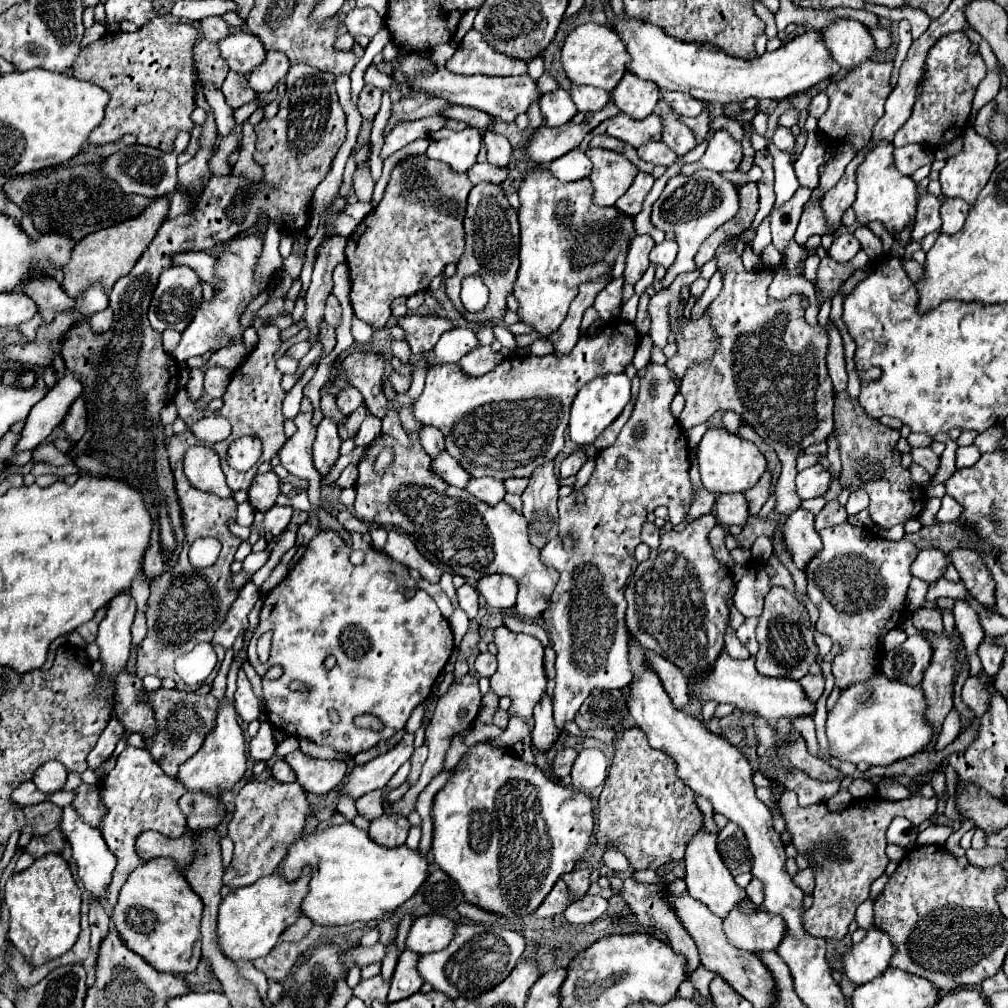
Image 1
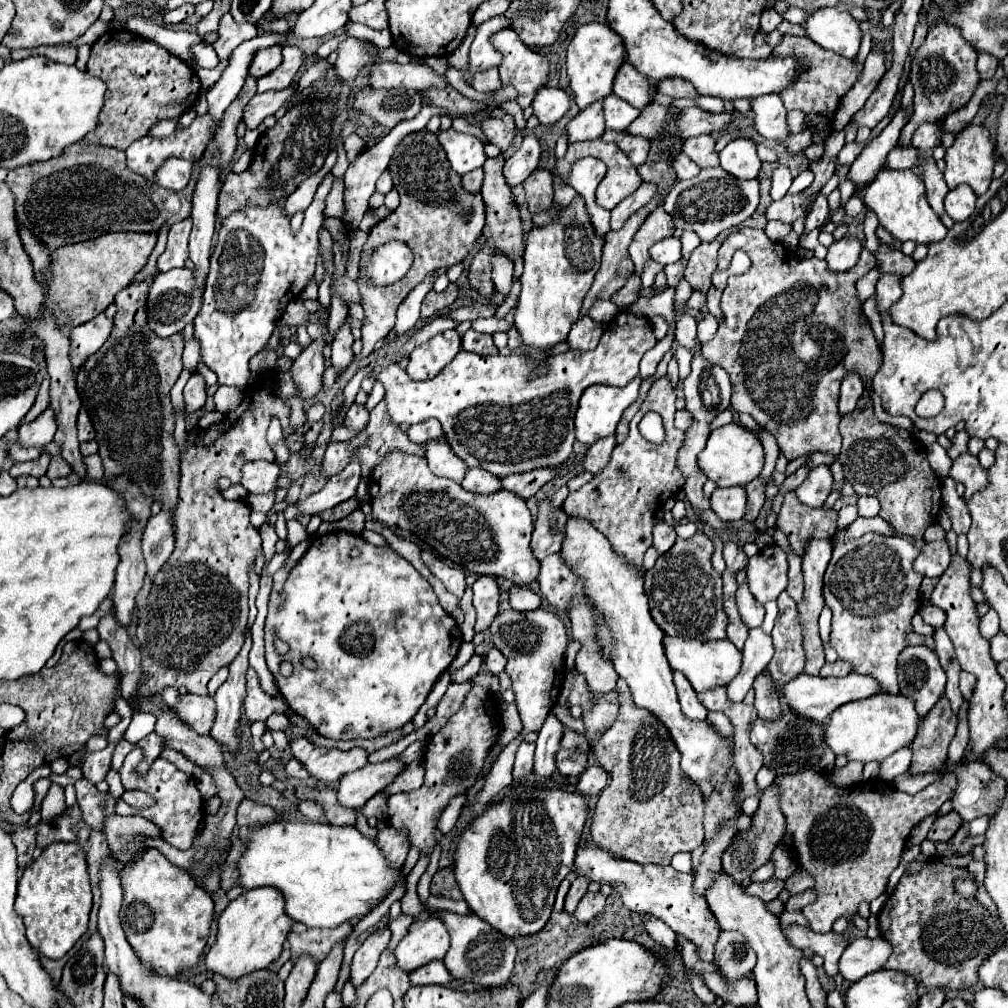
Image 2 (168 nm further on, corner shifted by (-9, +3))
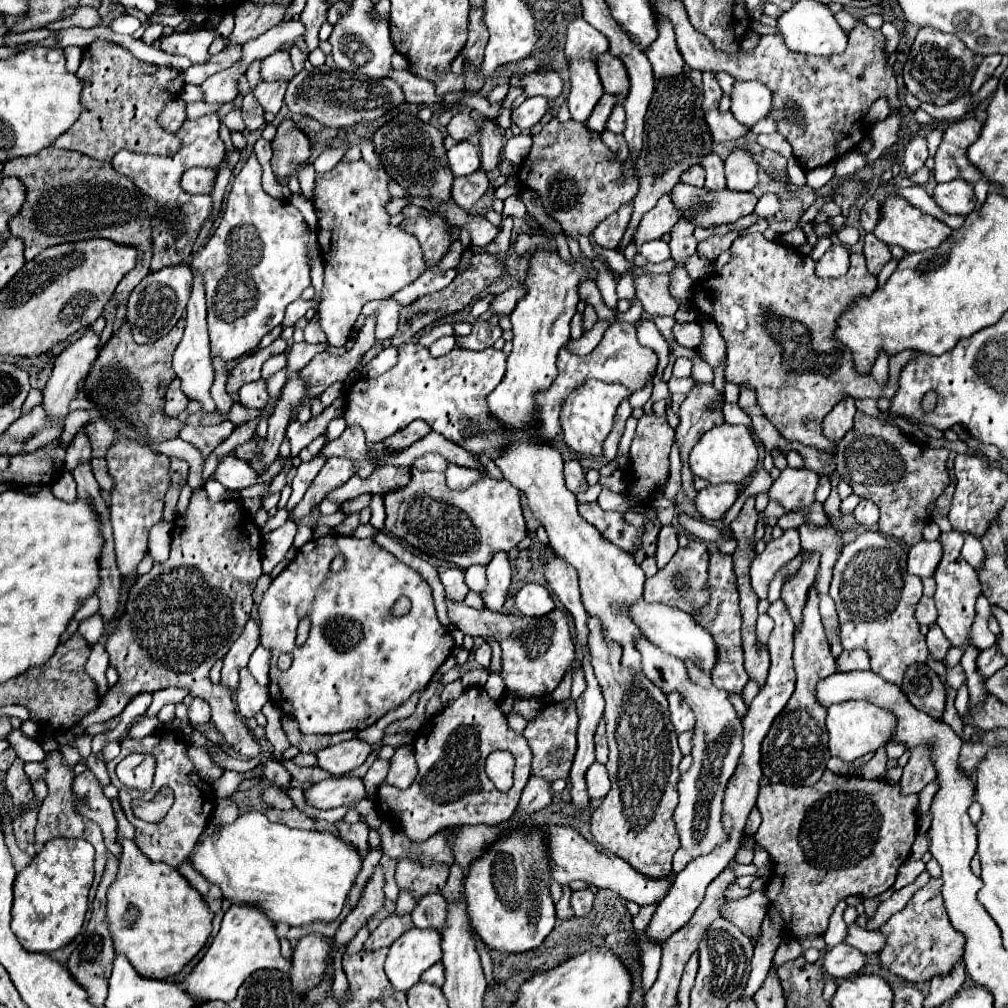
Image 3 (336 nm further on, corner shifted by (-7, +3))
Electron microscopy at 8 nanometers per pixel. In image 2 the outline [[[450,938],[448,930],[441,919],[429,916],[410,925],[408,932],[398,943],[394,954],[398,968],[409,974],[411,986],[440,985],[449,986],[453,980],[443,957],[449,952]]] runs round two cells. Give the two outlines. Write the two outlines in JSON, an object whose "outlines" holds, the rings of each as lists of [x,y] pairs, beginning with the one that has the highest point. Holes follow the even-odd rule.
{"outlines":[[[[429,916],[410,925],[393,955],[398,968],[410,974],[427,963],[443,960],[449,945],[449,933],[442,920]]],[[[443,960],[432,961],[415,969],[409,974],[411,986],[419,985],[440,985],[449,986],[453,980]]]]}

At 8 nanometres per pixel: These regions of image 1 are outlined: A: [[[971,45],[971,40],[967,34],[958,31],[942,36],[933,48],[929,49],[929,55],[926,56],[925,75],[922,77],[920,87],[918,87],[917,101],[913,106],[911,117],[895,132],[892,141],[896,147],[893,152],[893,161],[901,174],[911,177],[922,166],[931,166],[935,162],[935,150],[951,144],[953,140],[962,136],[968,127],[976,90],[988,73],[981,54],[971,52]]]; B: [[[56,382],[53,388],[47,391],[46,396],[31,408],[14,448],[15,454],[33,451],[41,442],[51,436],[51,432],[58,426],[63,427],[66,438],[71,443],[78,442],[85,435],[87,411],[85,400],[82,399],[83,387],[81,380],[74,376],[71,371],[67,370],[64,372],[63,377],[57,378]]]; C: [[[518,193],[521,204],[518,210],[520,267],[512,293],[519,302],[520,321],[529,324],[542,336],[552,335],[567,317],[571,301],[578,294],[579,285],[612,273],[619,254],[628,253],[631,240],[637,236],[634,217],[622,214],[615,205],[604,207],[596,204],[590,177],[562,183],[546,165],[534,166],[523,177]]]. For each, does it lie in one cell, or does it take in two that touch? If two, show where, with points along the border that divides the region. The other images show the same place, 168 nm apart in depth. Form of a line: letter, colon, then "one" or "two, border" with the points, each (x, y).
A: two, border (896, 147), (916, 142), (935, 149)
B: two, border (81, 397), (70, 406), (64, 415), (61, 425)
C: one

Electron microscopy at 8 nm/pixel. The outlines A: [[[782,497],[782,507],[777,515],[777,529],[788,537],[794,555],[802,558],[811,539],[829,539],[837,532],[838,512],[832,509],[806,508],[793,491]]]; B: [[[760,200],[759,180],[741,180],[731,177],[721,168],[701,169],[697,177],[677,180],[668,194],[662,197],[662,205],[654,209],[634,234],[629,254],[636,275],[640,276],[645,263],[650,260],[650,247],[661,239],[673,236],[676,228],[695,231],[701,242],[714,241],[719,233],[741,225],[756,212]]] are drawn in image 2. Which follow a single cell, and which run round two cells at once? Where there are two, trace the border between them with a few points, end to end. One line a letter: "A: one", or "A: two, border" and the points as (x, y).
A: one
B: two, border (662, 204), (670, 216), (676, 227)

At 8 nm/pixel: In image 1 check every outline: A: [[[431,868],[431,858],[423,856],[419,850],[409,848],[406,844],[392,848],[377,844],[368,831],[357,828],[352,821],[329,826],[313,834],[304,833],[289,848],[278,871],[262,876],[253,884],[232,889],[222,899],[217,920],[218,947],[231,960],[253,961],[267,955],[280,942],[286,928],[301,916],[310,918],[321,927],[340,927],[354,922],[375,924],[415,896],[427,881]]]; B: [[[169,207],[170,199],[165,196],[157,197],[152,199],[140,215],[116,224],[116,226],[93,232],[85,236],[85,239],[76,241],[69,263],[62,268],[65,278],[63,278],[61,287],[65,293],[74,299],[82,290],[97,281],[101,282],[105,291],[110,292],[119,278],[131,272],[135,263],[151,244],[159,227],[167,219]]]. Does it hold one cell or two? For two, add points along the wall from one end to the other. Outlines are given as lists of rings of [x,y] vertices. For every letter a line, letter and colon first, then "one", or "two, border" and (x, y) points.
A: two, border (278, 871), (291, 880), (306, 866), (311, 869), (308, 891), (300, 902), (302, 915)
B: one

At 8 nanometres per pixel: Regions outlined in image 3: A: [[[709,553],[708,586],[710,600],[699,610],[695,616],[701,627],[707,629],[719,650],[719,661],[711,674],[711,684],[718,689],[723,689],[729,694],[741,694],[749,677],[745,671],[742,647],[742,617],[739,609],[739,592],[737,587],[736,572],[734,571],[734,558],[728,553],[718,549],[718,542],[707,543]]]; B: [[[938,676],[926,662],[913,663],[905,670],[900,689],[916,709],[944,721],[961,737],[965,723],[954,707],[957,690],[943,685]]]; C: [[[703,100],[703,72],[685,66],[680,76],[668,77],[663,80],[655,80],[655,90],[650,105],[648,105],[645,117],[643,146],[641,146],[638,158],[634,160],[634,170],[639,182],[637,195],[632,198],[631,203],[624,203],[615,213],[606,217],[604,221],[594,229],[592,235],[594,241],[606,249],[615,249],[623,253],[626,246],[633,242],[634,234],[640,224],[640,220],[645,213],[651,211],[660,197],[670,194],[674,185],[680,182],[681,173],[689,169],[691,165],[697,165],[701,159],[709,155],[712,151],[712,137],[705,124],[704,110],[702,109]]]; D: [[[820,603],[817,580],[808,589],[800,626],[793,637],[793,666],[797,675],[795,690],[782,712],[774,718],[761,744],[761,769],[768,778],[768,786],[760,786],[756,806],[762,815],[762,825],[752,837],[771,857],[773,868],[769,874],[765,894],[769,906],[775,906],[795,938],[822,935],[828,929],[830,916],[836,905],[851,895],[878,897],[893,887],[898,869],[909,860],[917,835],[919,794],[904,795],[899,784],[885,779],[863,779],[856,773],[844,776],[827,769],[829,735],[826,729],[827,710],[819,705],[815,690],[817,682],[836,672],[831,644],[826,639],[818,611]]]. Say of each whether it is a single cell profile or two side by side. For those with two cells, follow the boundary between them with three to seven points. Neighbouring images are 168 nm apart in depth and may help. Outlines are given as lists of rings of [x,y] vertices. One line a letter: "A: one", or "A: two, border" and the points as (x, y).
A: one
B: two, border (944, 685), (945, 703), (941, 719)
C: two, border (631, 203), (628, 222), (616, 243), (615, 249)
D: two, border (826, 768), (819, 778), (811, 784), (796, 785), (784, 782), (769, 782)

